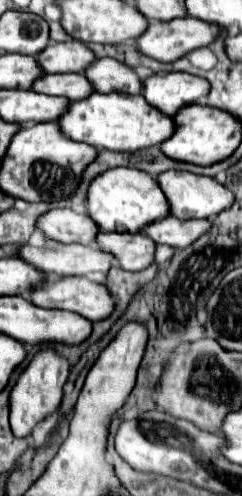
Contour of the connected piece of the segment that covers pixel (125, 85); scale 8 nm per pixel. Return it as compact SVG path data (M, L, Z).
M99 58L87 66L83 72L93 86L95 92L123 92L123 94L139 94L141 80L139 76L125 64L113 58Z

